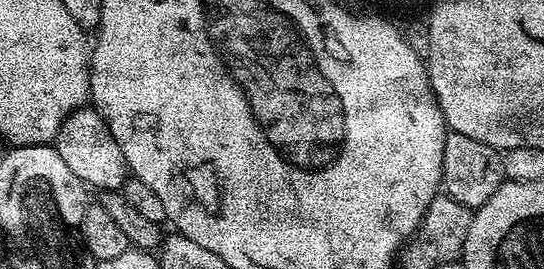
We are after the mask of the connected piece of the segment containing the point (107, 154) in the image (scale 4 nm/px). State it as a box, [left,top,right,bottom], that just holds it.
[53,107,128,191]

